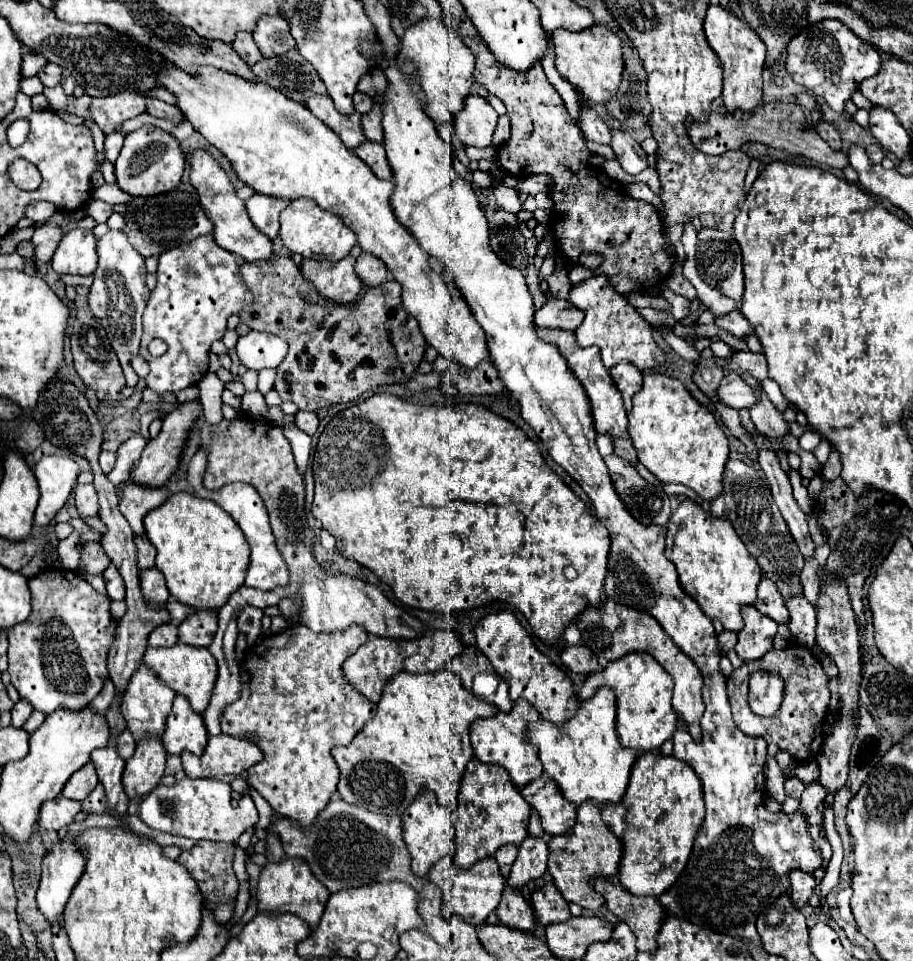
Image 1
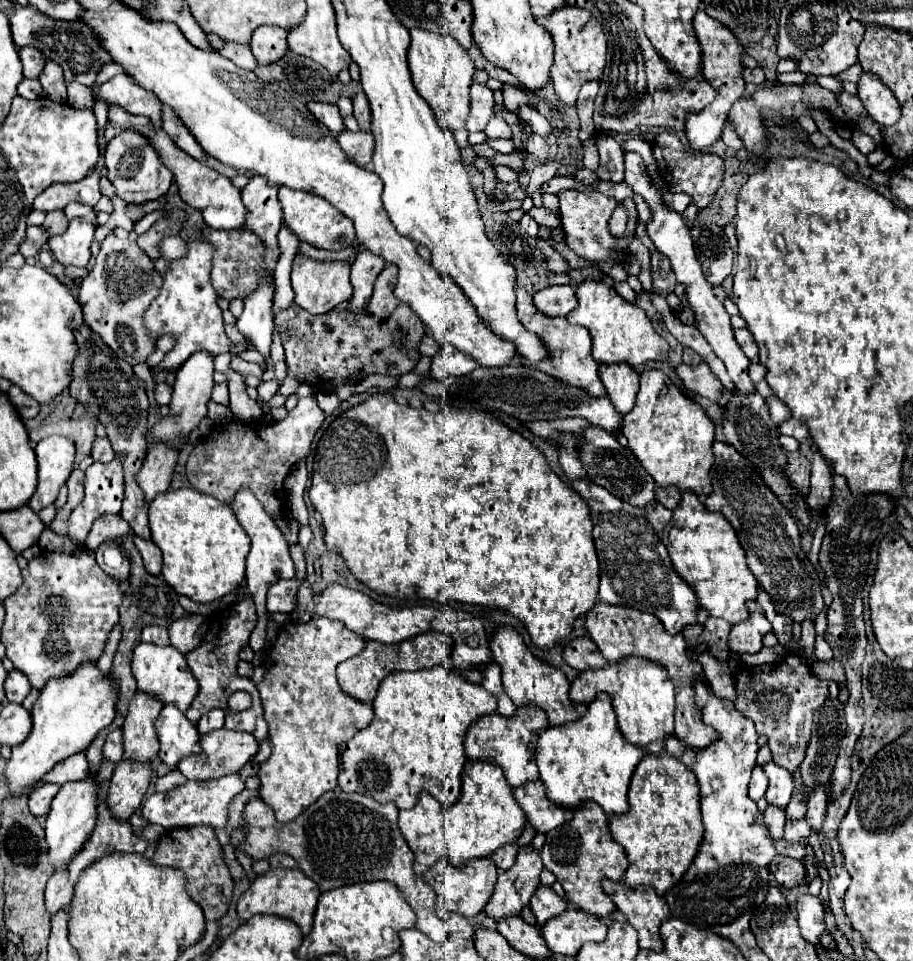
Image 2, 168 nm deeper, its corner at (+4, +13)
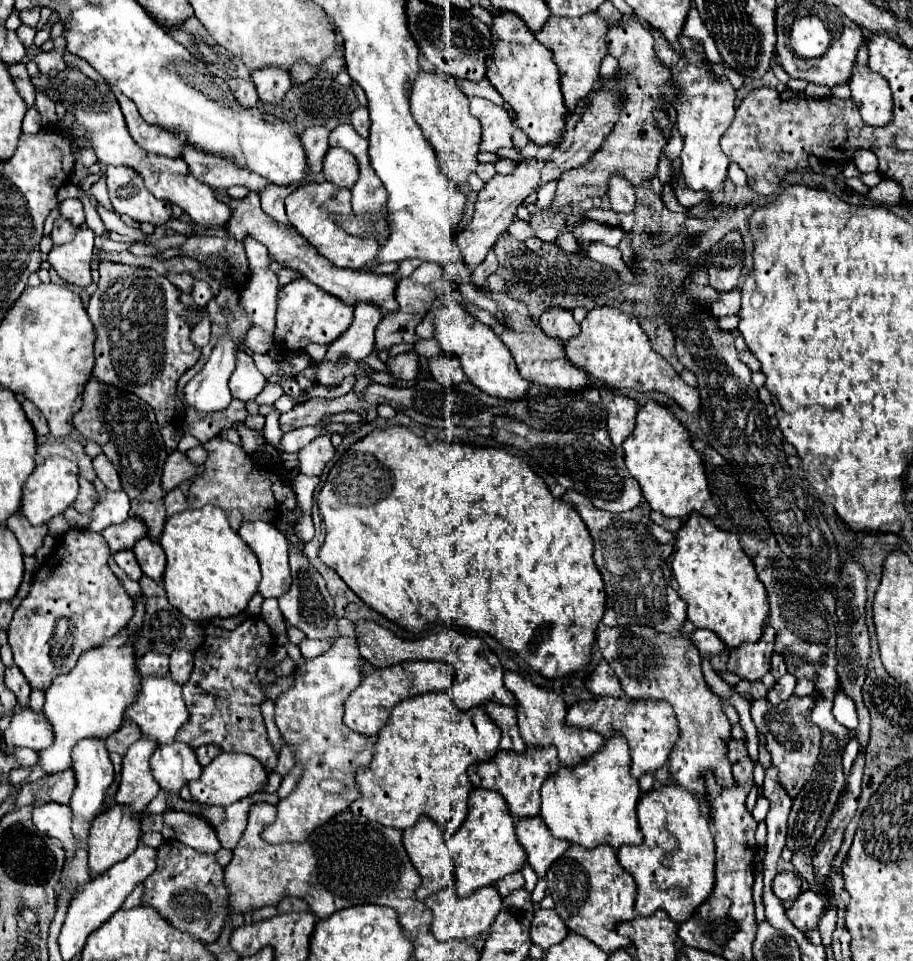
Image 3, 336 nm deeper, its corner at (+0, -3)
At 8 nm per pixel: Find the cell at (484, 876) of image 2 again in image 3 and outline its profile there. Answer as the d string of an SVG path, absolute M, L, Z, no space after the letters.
M486 886L480 888L478 892L474 892L470 898L458 898L454 888L446 888L444 892L440 892L438 896L430 896L426 900L426 906L432 910L434 920L432 920L432 934L440 940L440 942L450 942L450 940L464 940L464 938L472 938L478 936L482 932L486 932L492 922L496 920L498 912L500 912L500 904L502 898L498 896L496 888Z

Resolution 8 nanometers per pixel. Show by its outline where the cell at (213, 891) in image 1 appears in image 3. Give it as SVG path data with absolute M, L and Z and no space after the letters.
M166 840L158 846L158 866L144 882L142 904L156 908L170 926L190 934L202 944L212 944L222 932L228 916L228 890L224 888L224 870L214 854L202 854L178 840Z

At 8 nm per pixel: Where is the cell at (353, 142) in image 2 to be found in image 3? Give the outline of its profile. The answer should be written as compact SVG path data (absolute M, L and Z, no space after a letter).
M330 148L322 162L322 174L328 182L340 188L352 188L358 180L358 162L342 148Z

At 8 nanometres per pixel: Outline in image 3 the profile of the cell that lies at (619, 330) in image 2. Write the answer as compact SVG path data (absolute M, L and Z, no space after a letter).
M600 306L588 312L588 316L580 322L580 336L572 338L566 344L568 360L582 368L586 374L602 380L606 386L614 390L636 390L636 392L662 392L676 400L676 404L684 412L696 412L700 406L700 396L696 388L690 388L676 370L650 348L648 336L640 328L638 320L630 314L620 312L618 308Z

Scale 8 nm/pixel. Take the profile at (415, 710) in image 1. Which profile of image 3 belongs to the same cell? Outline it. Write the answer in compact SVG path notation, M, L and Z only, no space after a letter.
M446 692L402 700L376 738L370 766L358 770L362 798L352 802L350 810L398 830L406 830L420 816L428 816L442 826L444 836L450 836L462 826L468 812L468 792L472 790L468 766L494 758L498 744L500 728L482 708L462 712Z

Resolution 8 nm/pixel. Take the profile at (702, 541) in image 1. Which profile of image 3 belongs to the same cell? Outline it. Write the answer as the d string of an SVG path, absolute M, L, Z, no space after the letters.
M692 514L676 534L672 588L688 604L688 620L696 628L714 632L728 648L740 648L742 642L758 642L762 636L770 604L752 560L738 536L716 528L712 520L700 514Z

